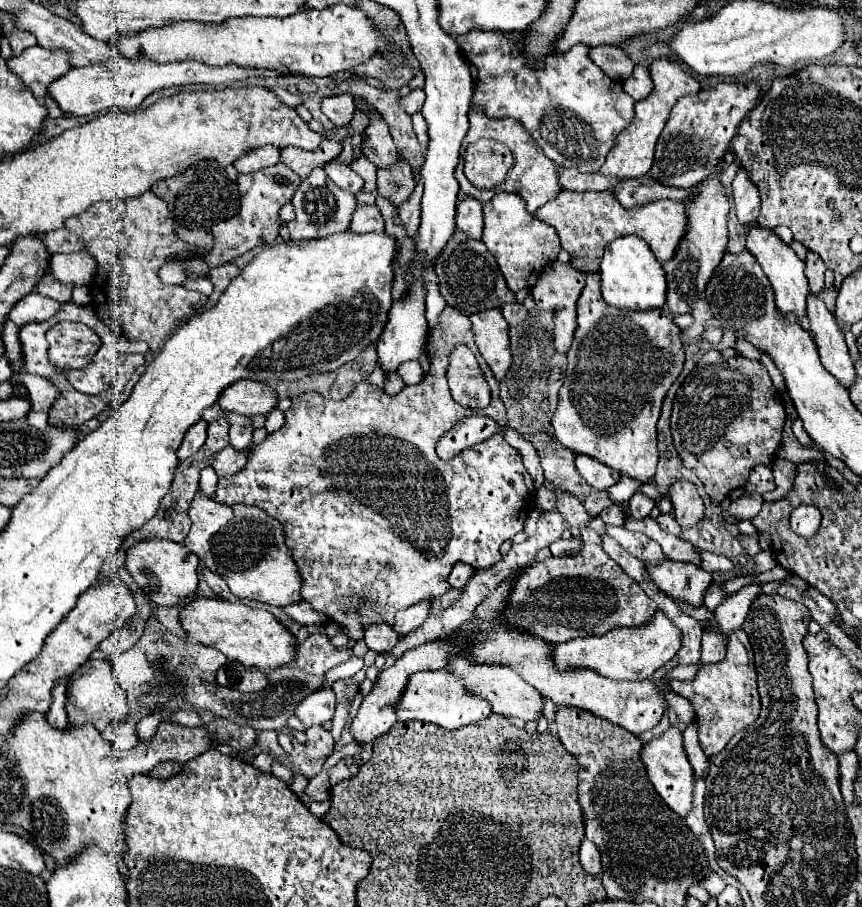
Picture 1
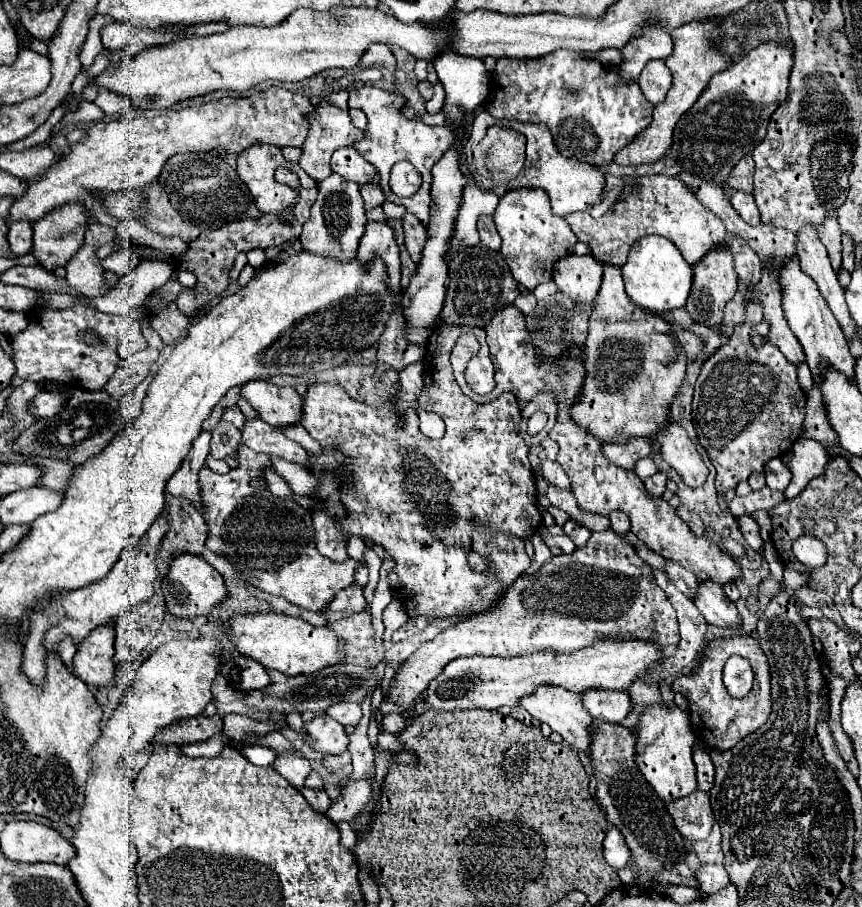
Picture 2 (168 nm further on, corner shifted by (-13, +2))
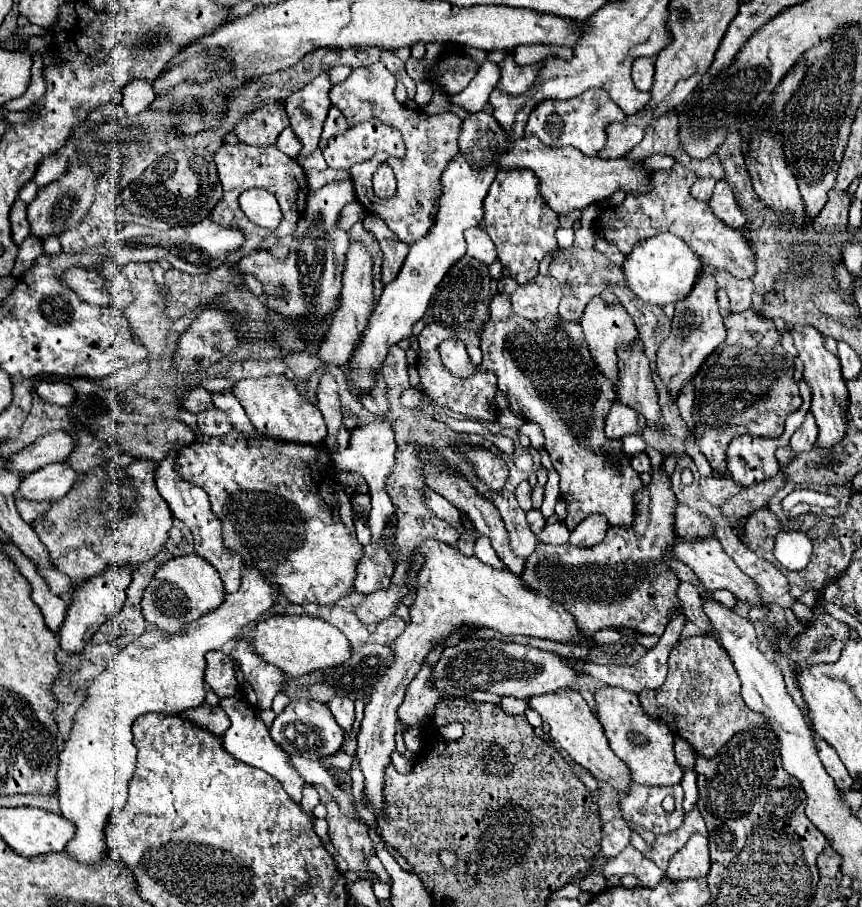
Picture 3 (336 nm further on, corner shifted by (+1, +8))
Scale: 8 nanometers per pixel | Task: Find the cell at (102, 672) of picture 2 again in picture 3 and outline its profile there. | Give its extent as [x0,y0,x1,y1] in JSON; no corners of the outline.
[60,570,130,654]

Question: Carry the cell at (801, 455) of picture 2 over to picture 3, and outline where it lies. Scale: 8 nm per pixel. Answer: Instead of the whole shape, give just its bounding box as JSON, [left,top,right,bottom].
[790,412,818,454]

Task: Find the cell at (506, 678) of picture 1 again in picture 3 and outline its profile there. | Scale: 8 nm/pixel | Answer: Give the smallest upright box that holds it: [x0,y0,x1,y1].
[528,688,630,794]

